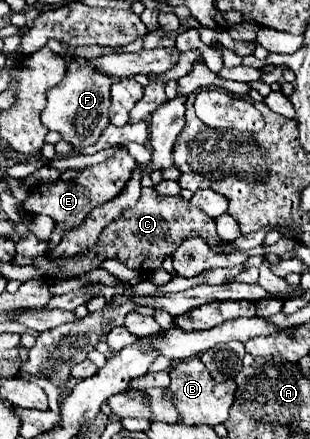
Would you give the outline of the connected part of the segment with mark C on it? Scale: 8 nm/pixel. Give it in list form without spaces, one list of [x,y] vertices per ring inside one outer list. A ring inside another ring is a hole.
[[[153,187],[141,189],[141,199],[137,201],[135,207],[131,207],[129,211],[123,211],[119,215],[119,219],[115,219],[113,223],[109,223],[109,227],[105,227],[105,231],[99,235],[97,243],[93,247],[89,247],[89,251],[75,255],[75,257],[61,257],[61,259],[53,259],[49,257],[49,253],[33,259],[35,267],[41,267],[45,271],[53,271],[53,279],[69,279],[69,277],[79,277],[83,273],[89,273],[91,269],[97,269],[103,265],[103,261],[107,259],[115,259],[127,267],[131,267],[137,273],[147,273],[147,271],[155,271],[163,265],[163,261],[173,255],[173,251],[179,247],[179,243],[187,237],[191,237],[191,233],[197,231],[199,237],[205,239],[207,245],[211,247],[227,247],[231,243],[223,243],[215,231],[215,221],[211,217],[207,217],[201,209],[195,209],[189,205],[187,199],[183,197],[167,197],[157,193]]]

